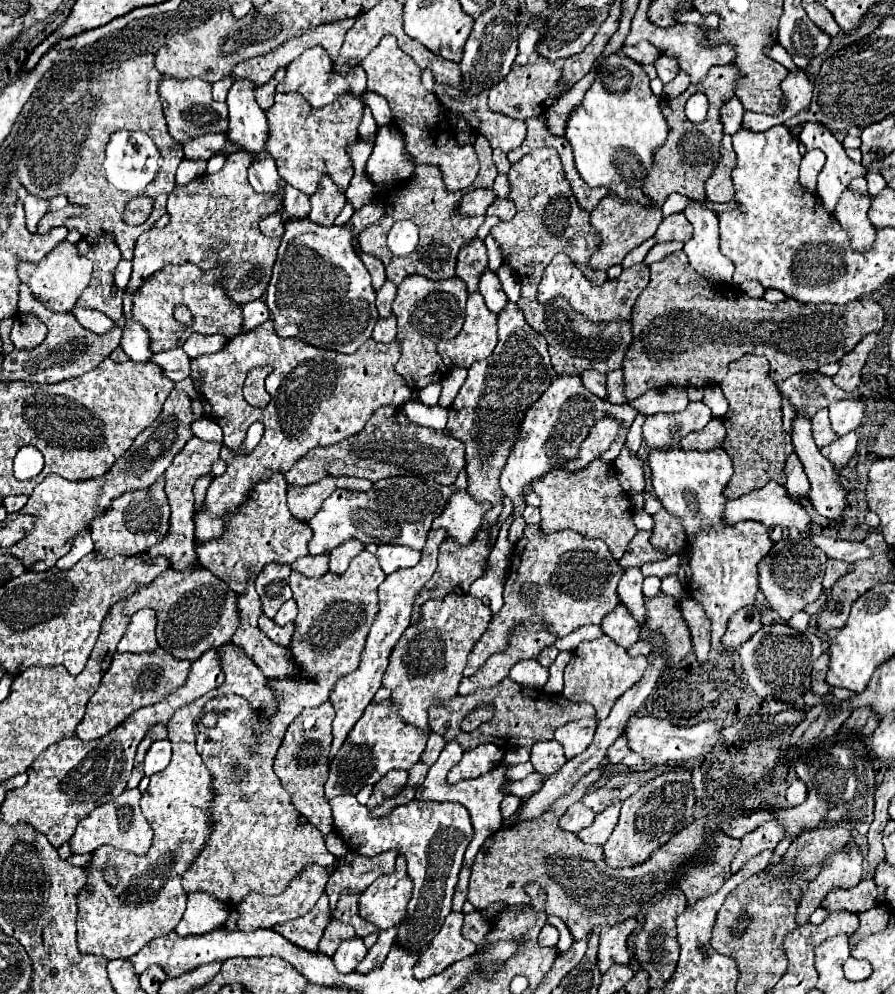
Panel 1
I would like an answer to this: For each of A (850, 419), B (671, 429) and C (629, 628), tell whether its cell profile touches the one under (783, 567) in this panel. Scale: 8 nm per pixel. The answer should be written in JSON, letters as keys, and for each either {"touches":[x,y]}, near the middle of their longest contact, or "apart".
{"A":"apart","B":"apart","C":"apart"}

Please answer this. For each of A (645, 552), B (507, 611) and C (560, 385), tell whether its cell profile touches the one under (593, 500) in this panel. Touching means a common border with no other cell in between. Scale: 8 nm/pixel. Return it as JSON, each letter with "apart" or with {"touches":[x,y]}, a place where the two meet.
{"A":{"touches":[628,544]},"B":{"touches":[582,535]},"C":{"touches":[616,475]}}

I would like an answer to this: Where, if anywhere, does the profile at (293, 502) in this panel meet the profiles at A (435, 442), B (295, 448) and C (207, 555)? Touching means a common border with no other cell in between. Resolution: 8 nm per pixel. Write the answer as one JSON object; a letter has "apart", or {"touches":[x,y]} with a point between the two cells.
{"A":{"touches":[332,476]},"B":"apart","C":{"touches":[290,510]}}

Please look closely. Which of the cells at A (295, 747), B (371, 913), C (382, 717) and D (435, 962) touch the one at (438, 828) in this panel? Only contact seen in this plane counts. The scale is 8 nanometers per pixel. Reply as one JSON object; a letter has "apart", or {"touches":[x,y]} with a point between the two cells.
{"A":{"touches":[331,814]},"B":{"touches":[412,888]},"C":{"touches":[341,794]},"D":{"touches":[438,931]}}

